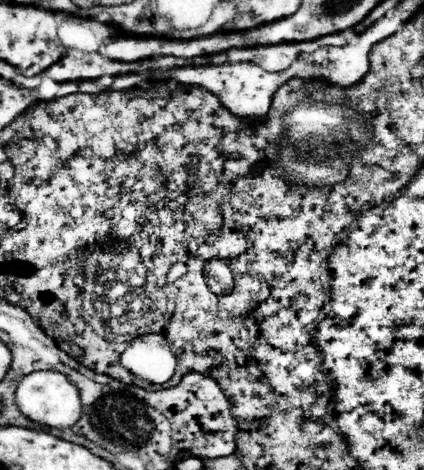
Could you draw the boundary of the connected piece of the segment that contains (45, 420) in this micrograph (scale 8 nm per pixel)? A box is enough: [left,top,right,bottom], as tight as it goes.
[16,370,82,428]

